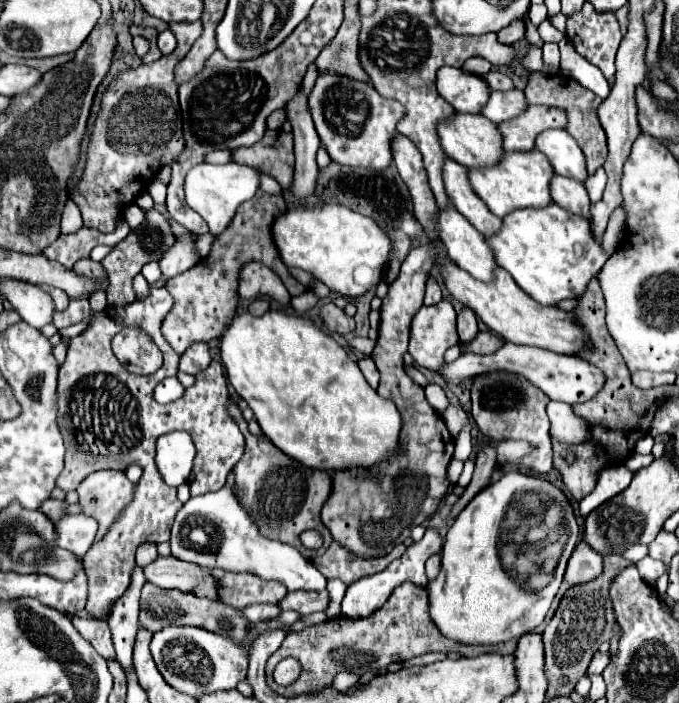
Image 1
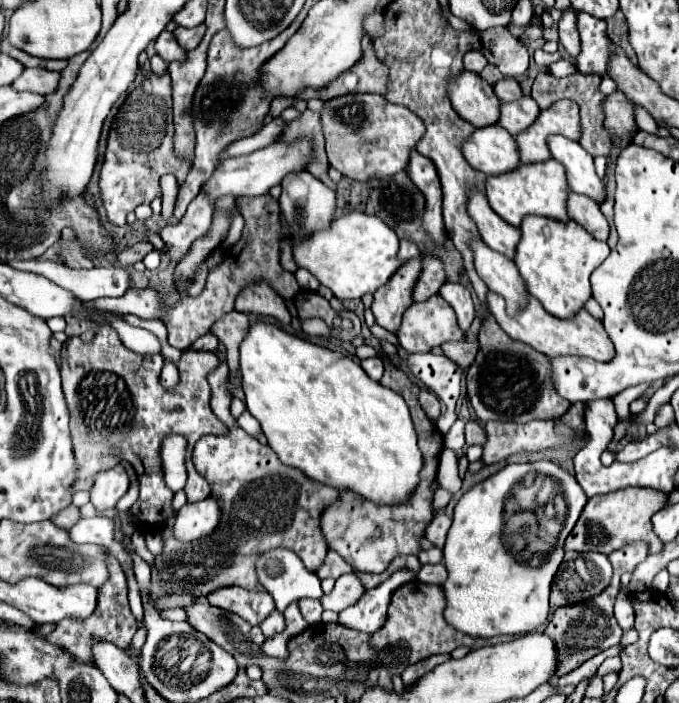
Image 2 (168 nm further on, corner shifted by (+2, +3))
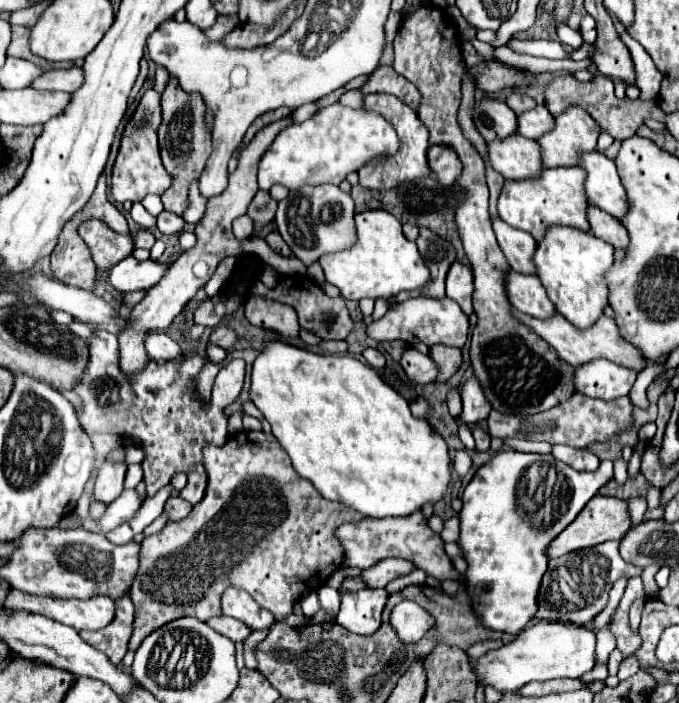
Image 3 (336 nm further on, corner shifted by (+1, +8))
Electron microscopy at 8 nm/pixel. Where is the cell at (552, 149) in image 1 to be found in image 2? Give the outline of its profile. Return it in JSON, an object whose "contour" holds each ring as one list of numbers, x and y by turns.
{"contour":[[549,135,547,145,553,159,557,159,565,167,569,189,585,193,593,197,597,203,603,203,605,187,595,173,593,157,577,141,567,139,563,135]]}

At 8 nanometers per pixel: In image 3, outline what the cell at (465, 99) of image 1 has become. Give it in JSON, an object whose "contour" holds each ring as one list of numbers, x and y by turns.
{"contour":[[484,98,474,106,474,124,486,142,518,134,516,114,496,98]]}

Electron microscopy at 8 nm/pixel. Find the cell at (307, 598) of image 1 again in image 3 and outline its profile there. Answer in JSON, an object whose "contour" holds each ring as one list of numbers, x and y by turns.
{"contour":[[384,558,378,564,374,564,368,570,364,570,360,576,364,578,368,588,384,588,388,582,392,582,394,578,410,574,414,568,416,566,410,560,404,560,404,558]]}

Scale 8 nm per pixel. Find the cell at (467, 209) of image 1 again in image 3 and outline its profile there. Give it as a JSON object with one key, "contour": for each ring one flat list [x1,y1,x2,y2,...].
{"contour":[[500,218,492,220,492,226,498,238,498,244,510,262,510,268,522,274,536,274,534,252,538,244,532,238,532,234,526,234,524,230,516,230,506,222,502,222]]}

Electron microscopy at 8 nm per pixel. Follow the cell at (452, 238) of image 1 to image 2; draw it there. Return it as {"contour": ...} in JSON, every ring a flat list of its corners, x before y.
{"contour":[[481,239,469,241,469,247,473,251,473,265,477,275,491,291,507,299,507,311,515,315,525,305,527,291,521,283,521,277,517,275,517,267,513,267,513,261,485,245]]}

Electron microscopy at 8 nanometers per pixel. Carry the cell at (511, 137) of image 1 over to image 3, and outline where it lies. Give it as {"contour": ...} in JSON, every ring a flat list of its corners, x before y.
{"contour":[[576,106,568,108,564,114,556,116,556,128,538,140,544,166,576,166,580,154,596,150,598,136,600,126,588,112]]}

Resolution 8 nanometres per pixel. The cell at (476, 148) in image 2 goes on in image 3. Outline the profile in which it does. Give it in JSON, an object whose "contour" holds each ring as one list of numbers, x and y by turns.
{"contour":[[510,136,488,144,490,164,506,180,530,180,538,178,544,170,542,150,536,140,522,136]]}

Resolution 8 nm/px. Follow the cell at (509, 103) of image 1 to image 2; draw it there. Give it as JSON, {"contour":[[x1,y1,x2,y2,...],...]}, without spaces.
{"contour":[[523,95,515,101,509,103,501,103,501,115,499,115,499,125,505,127,511,135,517,135,517,131,523,131,525,127,529,127,529,123,533,123,533,119,539,115,539,107,537,103]]}

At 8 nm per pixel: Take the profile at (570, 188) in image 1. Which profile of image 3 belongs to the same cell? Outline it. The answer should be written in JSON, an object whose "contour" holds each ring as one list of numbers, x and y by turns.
{"contour":[[592,204,588,206,588,218,590,218,590,232,594,236,606,240,614,248,620,248,620,250,628,248,628,244,630,244,628,230,622,226,620,220,612,218,610,214,606,214,604,210,600,210]]}

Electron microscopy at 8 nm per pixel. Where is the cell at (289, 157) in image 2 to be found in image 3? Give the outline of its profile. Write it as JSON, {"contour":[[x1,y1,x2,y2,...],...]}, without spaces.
{"contour":[[332,104,318,110,312,118,300,124,284,128,268,152,260,160,258,186,270,190,274,184,282,184,288,190,298,190,304,184,340,184,350,172,360,170,368,162,380,156,392,156,400,148,394,126,374,110,348,108]]}

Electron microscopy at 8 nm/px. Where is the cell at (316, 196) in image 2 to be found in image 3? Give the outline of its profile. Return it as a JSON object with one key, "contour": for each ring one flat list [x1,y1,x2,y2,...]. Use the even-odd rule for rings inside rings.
{"contour":[[330,184,302,186,298,190,292,190,284,200,278,202,276,224,278,224,280,236,290,246,292,254,296,258,300,258,306,266,316,262,322,254,348,250,356,242,354,200,350,198,350,194,342,192,338,186,330,186],[324,206,338,206,340,208,340,216,334,216,330,222,322,222,320,212,322,212]]}

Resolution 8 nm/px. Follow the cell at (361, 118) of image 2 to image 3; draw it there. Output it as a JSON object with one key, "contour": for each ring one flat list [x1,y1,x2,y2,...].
{"contour":[[368,94,364,100,364,108,382,114,396,128,402,146,400,146,398,154,394,154,390,158,378,158,378,160,366,164,362,170,358,170,360,184,370,190,392,190,402,182,410,182,410,180,428,176,430,174,430,166,428,166,428,158,426,158,426,152,430,148,428,130,418,120,418,114,414,110,410,110,410,106,406,106,402,100,388,96,388,94]]}

